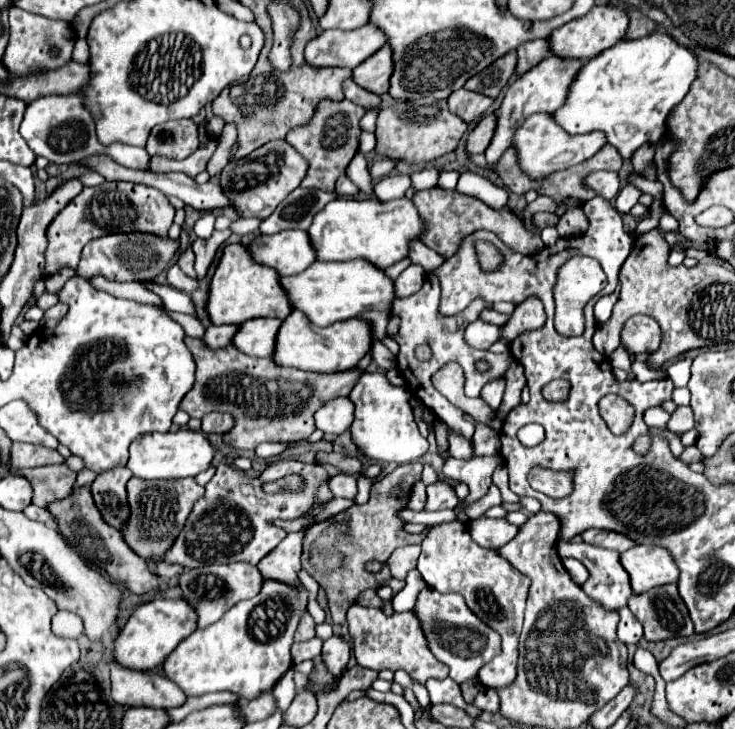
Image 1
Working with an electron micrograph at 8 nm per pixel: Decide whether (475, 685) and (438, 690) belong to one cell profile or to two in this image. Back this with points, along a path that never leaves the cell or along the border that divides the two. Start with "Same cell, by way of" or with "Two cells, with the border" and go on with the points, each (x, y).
Two cells, with the border (460, 684), (463, 699), (468, 704), (471, 705)

